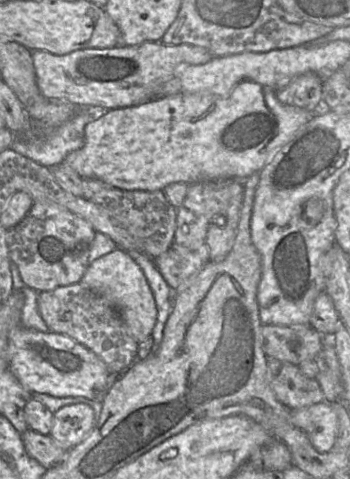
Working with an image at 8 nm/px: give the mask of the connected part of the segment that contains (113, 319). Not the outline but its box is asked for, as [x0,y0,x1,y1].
[38,283,138,374]

